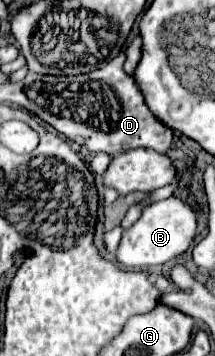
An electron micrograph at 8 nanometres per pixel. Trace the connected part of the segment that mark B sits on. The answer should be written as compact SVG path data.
M178 196L154 202L144 208L138 222L134 222L128 230L124 230L120 246L116 250L116 258L126 268L150 268L168 264L170 260L180 258L192 246L196 238L196 228L198 216L188 202L180 200Z

